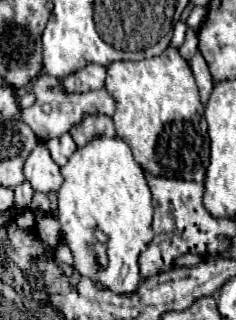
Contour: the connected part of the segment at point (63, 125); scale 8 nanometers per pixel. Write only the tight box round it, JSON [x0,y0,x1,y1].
[20,74,114,142]

